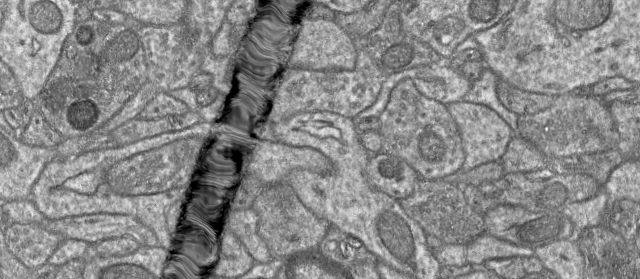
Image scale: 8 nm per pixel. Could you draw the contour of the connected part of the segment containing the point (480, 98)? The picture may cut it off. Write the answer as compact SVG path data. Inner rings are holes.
M484 67L480 77L472 82L470 90L464 95L463 101L485 105L494 110L515 131L518 116L509 111L497 96L498 76L488 67Z

